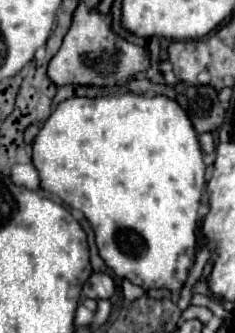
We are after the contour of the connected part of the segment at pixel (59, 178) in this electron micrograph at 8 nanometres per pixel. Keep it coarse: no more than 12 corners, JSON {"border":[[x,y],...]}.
{"border":[[166,95],[72,97],[42,189],[108,269],[180,291],[206,163]]}

